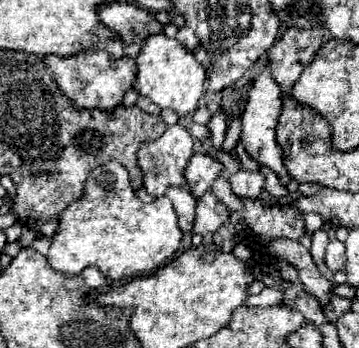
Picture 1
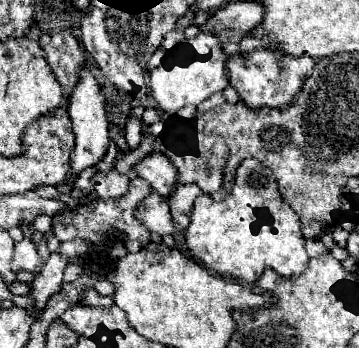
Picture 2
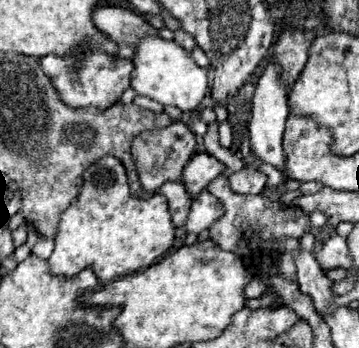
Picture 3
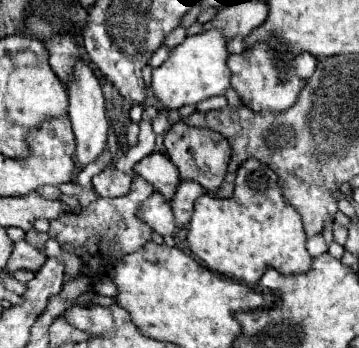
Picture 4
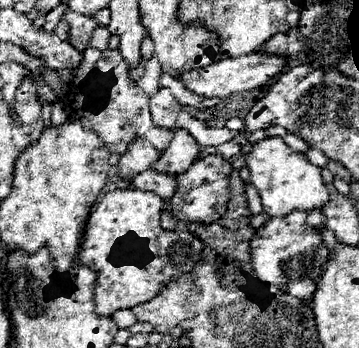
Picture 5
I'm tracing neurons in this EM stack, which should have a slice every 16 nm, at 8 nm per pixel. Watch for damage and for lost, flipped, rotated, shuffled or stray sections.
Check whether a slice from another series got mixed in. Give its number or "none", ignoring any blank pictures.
none

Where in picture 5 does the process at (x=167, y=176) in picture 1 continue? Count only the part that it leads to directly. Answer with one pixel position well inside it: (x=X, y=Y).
(x=202, y=195)

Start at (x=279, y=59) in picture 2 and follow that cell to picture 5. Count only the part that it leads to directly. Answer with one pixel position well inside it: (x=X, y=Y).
(x=286, y=254)

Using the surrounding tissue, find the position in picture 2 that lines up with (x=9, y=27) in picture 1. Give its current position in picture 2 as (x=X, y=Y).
(x=345, y=31)

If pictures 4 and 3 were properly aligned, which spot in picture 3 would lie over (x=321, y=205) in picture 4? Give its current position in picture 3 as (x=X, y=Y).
(x=38, y=203)

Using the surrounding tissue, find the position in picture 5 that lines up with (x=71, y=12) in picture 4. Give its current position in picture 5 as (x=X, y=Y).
(x=329, y=49)

